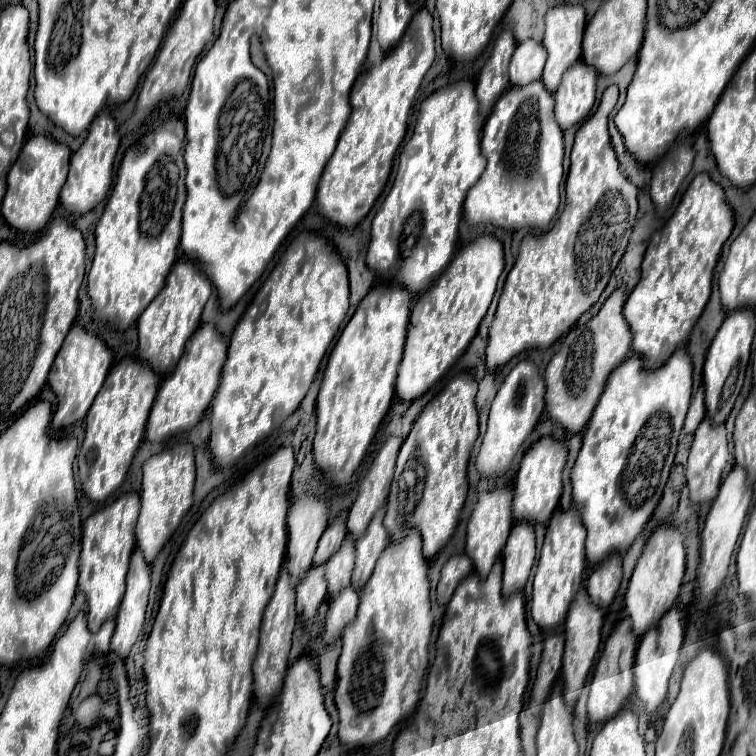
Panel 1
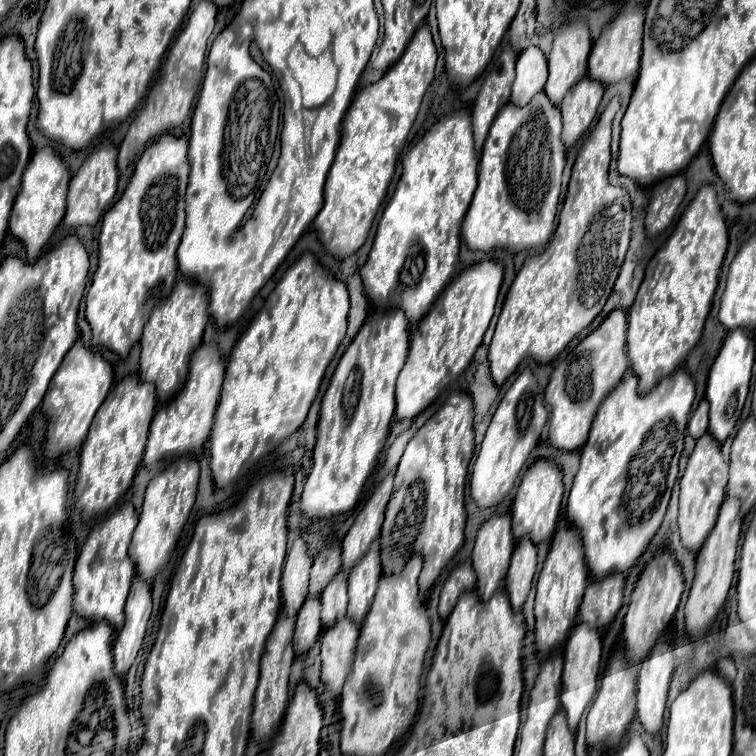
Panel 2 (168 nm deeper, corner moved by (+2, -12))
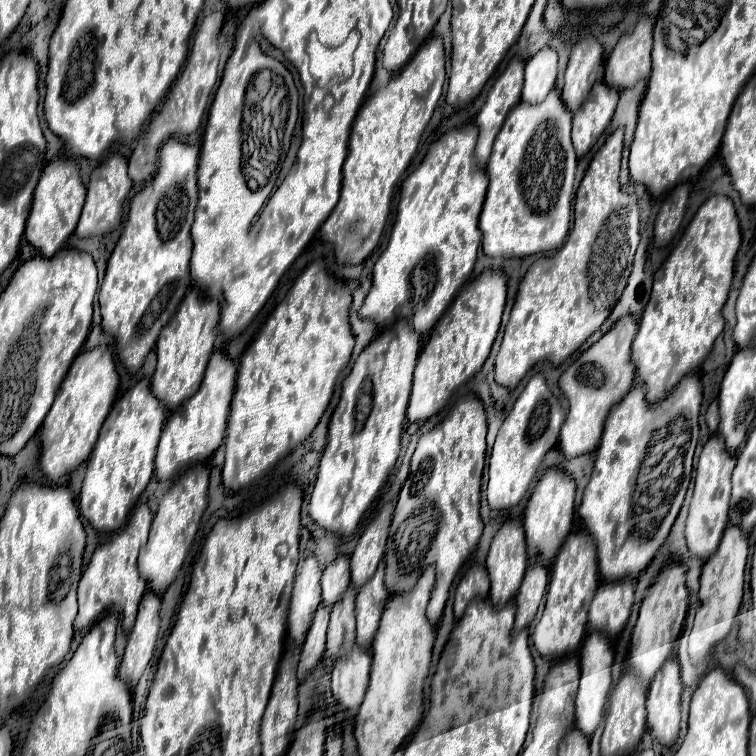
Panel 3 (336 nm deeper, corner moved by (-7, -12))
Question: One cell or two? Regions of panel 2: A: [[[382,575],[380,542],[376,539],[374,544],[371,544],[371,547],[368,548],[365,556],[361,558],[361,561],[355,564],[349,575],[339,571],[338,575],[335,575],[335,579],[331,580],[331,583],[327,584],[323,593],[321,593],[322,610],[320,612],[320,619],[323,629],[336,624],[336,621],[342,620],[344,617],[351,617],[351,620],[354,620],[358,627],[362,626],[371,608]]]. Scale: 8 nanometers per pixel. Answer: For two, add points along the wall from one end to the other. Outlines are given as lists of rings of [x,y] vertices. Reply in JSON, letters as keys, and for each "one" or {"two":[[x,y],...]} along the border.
{"A":{"two":[[348,575],[347,596],[346,616]]}}

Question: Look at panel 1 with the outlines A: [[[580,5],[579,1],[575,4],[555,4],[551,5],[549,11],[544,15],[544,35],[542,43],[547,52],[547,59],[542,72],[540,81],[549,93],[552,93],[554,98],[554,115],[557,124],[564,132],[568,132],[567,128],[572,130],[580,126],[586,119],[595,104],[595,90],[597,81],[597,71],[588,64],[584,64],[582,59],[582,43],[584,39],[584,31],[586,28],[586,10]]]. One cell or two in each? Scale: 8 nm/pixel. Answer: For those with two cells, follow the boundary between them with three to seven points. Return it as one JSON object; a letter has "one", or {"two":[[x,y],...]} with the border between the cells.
{"A":{"two":[[580,60],[575,62],[561,76],[558,86],[553,93]]}}

